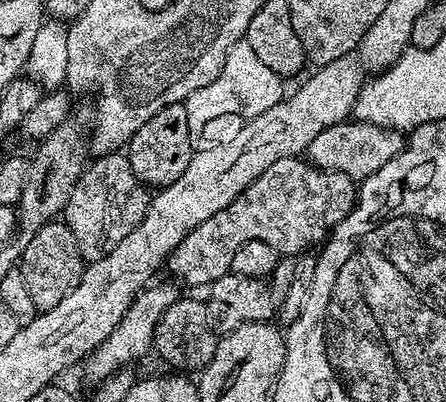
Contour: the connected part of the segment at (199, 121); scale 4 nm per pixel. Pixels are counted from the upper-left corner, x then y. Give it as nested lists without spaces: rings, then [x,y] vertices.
[[[246,38],[242,39],[234,46],[230,46],[218,78],[214,78],[210,86],[202,86],[202,90],[194,90],[194,94],[190,94],[188,99],[183,101],[188,129],[196,134],[199,133],[199,128],[204,128],[211,120],[220,120],[223,116],[251,118],[262,114],[270,110],[270,106],[285,99],[286,91],[284,92],[280,84],[283,84],[282,78],[259,60],[258,54],[254,54]]]

